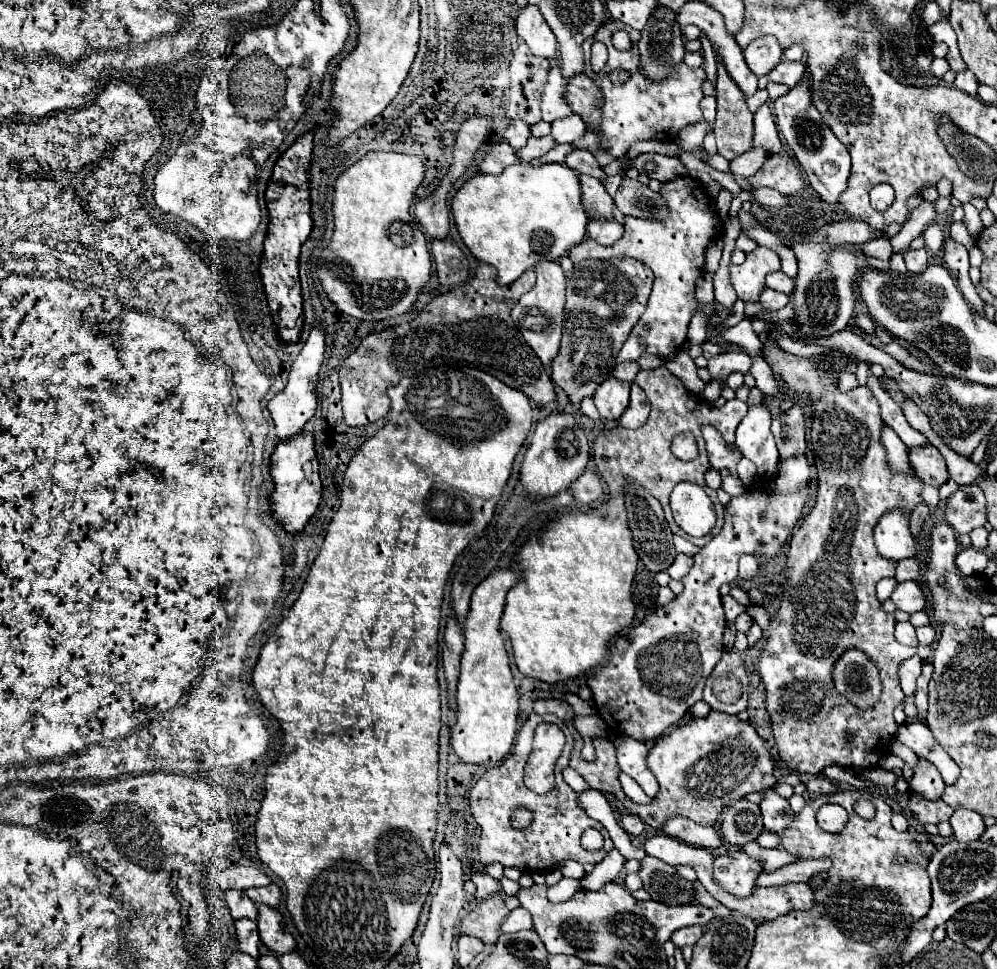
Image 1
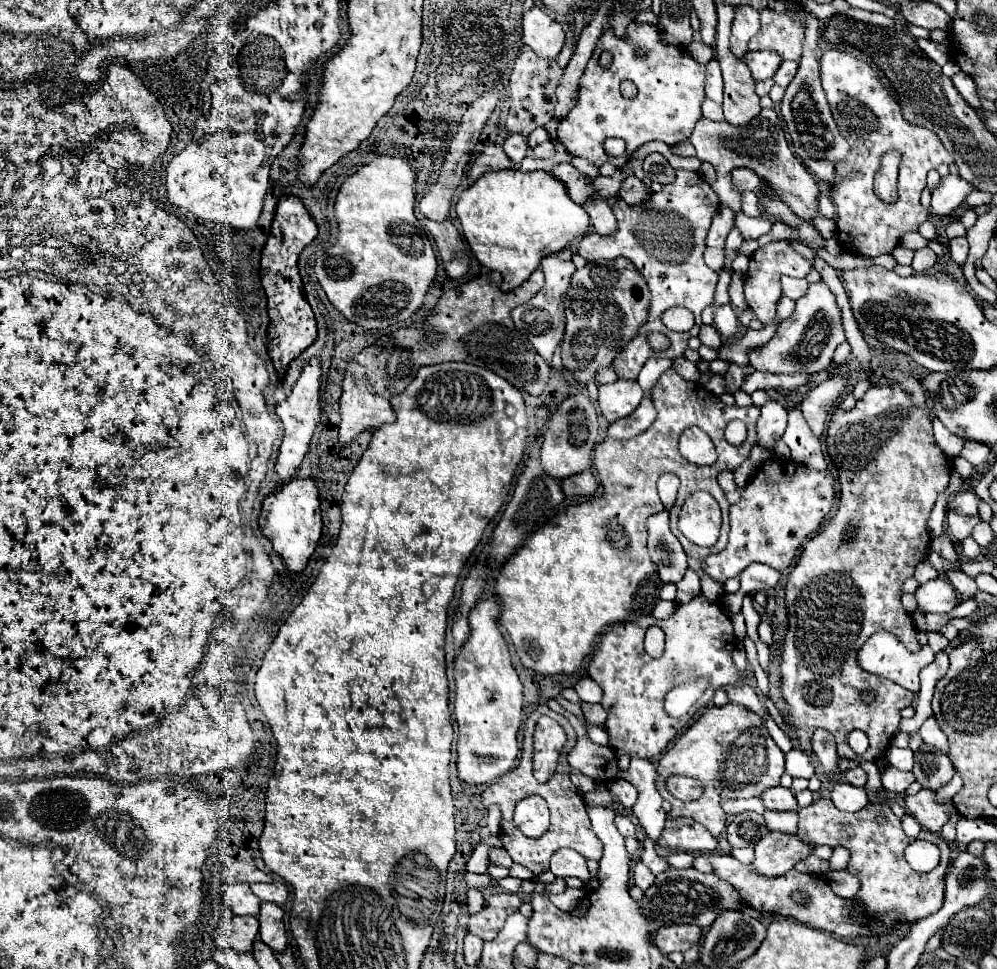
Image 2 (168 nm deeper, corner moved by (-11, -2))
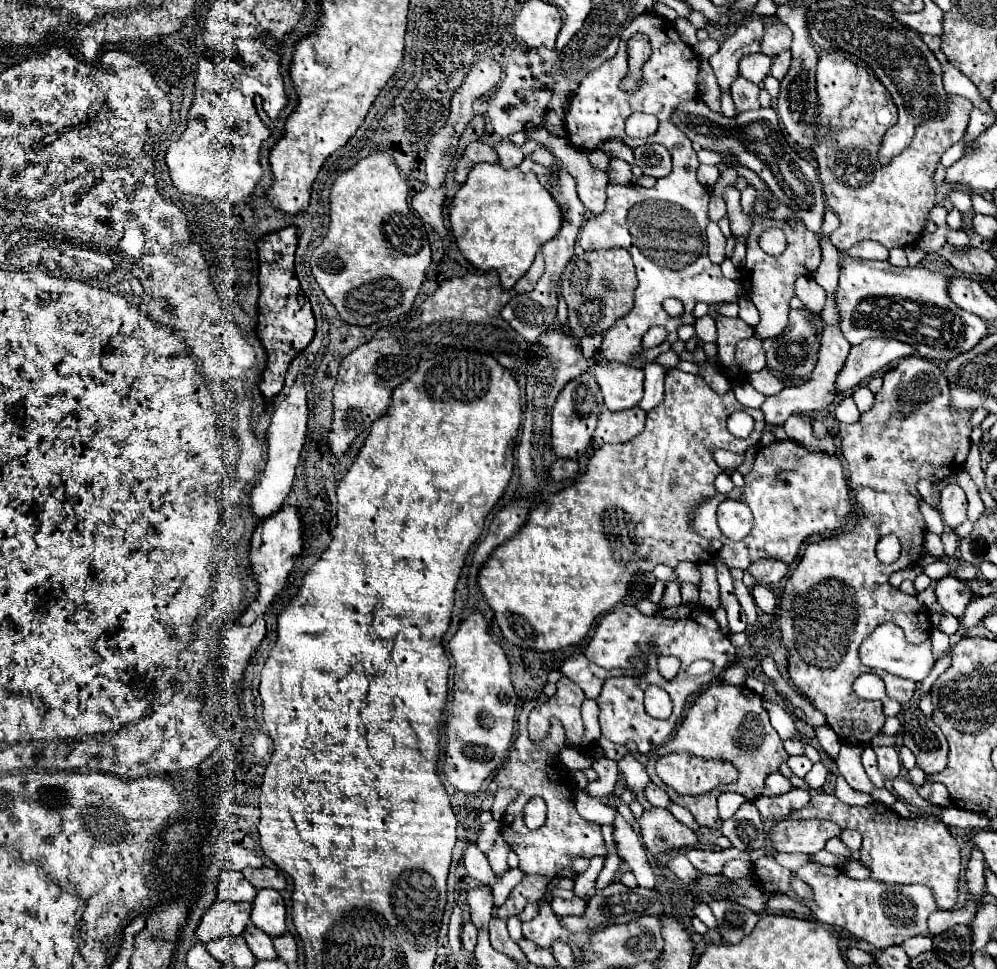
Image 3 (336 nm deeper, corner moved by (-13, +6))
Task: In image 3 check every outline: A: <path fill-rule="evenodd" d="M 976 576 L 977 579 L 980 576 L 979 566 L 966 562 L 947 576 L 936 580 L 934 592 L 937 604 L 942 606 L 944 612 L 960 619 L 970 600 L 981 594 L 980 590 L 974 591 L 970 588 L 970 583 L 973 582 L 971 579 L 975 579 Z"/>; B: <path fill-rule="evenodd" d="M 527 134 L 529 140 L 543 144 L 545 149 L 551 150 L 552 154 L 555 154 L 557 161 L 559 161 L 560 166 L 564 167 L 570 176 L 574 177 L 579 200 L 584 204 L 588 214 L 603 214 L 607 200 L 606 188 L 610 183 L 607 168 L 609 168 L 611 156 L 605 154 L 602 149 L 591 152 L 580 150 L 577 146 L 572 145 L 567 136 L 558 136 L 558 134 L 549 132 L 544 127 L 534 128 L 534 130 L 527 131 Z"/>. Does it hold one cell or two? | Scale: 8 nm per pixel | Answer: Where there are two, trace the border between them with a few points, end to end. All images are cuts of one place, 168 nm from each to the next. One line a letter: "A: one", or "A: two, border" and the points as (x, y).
A: two, border (949, 575), (960, 579), (970, 582)
B: two, border (588, 152), (586, 154), (588, 161), (594, 167), (606, 171)

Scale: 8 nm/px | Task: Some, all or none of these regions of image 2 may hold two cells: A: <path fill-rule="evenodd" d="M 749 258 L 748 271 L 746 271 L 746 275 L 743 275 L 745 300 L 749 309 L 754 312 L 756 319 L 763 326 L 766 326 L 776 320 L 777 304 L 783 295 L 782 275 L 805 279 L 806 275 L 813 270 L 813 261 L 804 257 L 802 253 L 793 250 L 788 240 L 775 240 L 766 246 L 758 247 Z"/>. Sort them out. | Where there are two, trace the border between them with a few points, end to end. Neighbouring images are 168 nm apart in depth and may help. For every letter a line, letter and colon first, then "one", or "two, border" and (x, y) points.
A: one

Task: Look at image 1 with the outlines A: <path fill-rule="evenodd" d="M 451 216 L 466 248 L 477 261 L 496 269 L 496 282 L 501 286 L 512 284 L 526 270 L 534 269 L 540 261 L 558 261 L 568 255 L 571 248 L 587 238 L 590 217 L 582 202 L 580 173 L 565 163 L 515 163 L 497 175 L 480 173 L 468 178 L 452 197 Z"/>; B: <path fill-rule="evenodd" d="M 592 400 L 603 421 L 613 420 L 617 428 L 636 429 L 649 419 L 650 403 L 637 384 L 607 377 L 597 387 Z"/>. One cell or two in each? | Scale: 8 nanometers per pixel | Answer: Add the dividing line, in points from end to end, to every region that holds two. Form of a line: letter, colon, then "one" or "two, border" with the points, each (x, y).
A: one
B: two, border (631, 383), (628, 404), (615, 422)

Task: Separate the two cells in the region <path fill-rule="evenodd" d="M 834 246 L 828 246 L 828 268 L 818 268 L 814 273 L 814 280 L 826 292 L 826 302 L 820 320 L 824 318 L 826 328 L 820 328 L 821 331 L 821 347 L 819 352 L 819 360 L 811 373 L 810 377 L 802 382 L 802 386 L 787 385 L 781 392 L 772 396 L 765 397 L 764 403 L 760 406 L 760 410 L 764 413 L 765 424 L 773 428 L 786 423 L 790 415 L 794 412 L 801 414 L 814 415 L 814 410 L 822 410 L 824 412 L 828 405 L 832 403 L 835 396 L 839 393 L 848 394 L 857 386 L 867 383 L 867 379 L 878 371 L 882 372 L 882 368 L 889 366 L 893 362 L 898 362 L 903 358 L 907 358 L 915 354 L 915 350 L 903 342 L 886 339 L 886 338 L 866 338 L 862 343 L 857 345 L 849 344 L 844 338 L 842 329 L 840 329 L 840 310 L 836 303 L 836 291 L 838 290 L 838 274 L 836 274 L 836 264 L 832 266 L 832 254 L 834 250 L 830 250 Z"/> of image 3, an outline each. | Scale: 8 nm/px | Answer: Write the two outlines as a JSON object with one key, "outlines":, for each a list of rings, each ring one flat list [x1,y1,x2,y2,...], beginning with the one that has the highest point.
{"outlines":[[[828,246,828,268,818,268,814,273,814,280,820,285,826,292,826,302,822,313,820,313,820,320,824,318,824,324,826,328,820,328,821,331,821,347,819,352,819,360,811,373,810,377,802,382,802,386,787,385,781,392,772,396,765,397,764,403,760,406,760,410,764,413,765,424,772,426,773,428,786,423,786,420,790,418,790,415,794,415,794,412,800,412,801,414,814,415,814,410,822,410,824,412,828,405,832,403,835,396,839,394,835,386,835,378,841,370,841,366,845,364,845,360,848,357,849,344,848,340,844,338,842,329,840,329,840,310,836,303,836,291,838,290,838,274,836,274,836,264,832,266,832,254,834,250,830,250,834,246]],[[866,338,862,343,849,347,848,357,835,378,839,393,848,394,882,368,915,354,903,342,886,338]]]}

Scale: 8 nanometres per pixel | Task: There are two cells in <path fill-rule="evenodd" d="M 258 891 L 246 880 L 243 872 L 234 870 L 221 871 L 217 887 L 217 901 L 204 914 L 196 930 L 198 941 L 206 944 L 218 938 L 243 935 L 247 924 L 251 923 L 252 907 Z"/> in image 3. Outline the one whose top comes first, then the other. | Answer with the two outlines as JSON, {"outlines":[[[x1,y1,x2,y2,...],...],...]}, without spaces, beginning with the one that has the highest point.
{"outlines":[[[221,871,217,887,217,901,254,903,258,891,246,880,243,872]],[[215,901,196,930,198,941,206,944,218,938,243,935,251,923,253,903]]]}

